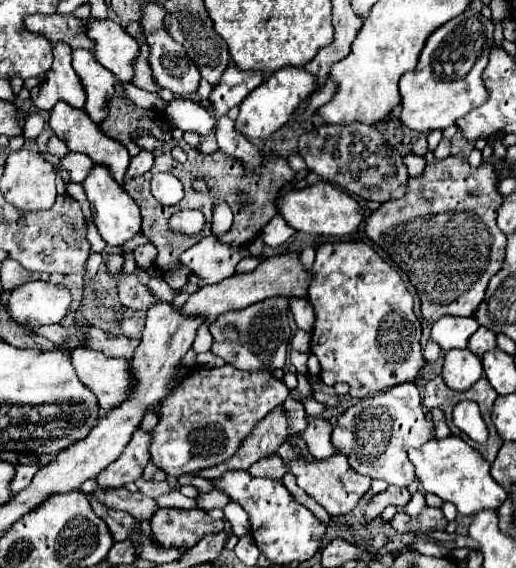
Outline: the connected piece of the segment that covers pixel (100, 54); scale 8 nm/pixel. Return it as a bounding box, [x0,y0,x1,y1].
[87,18,139,82]

